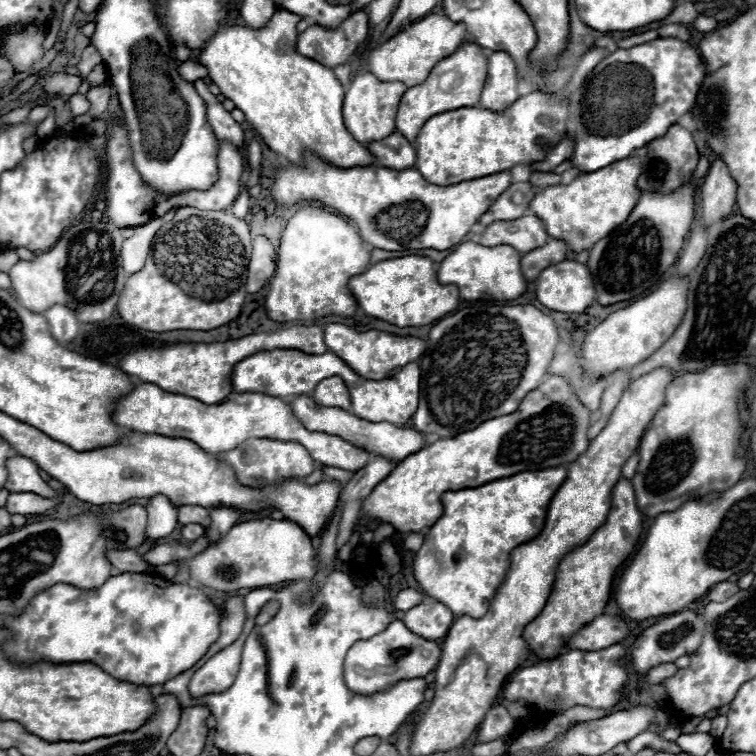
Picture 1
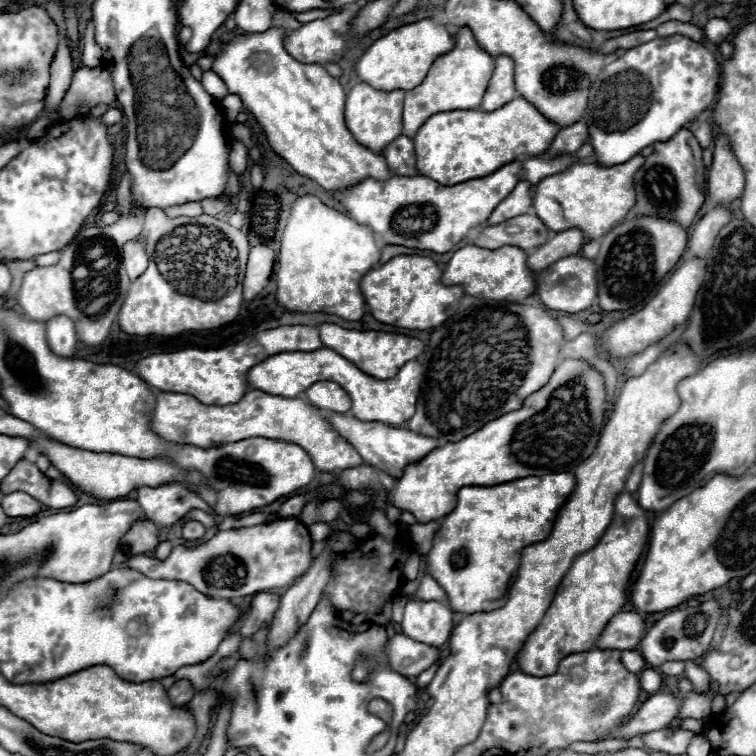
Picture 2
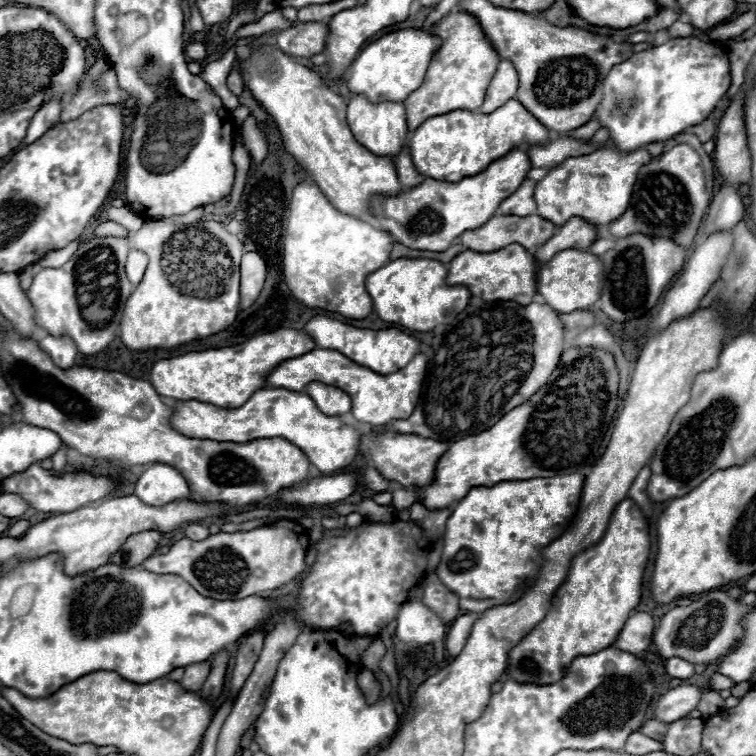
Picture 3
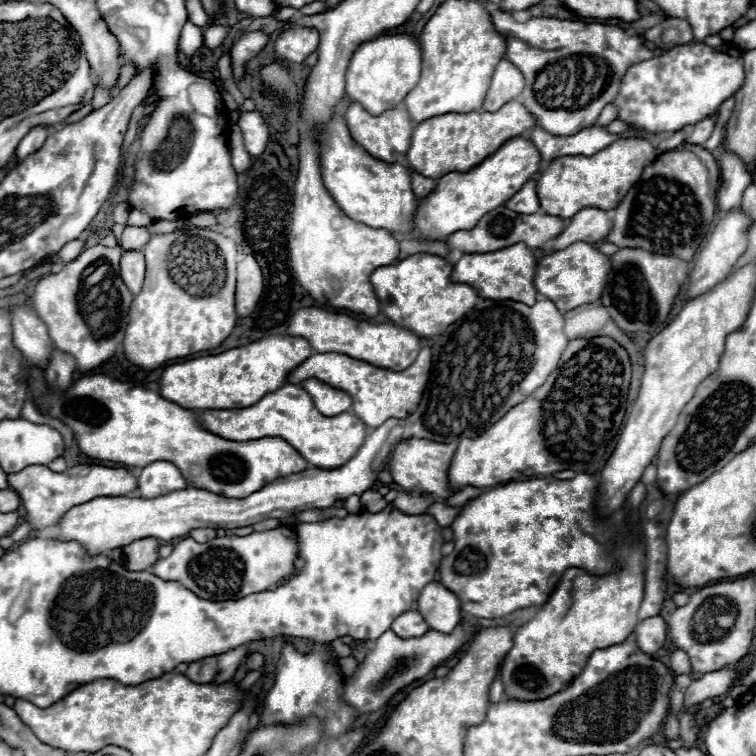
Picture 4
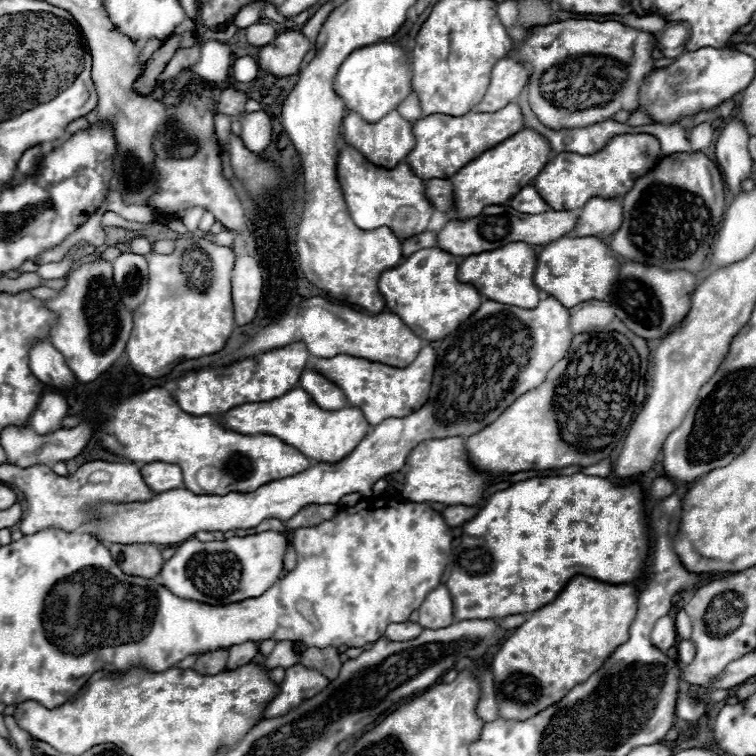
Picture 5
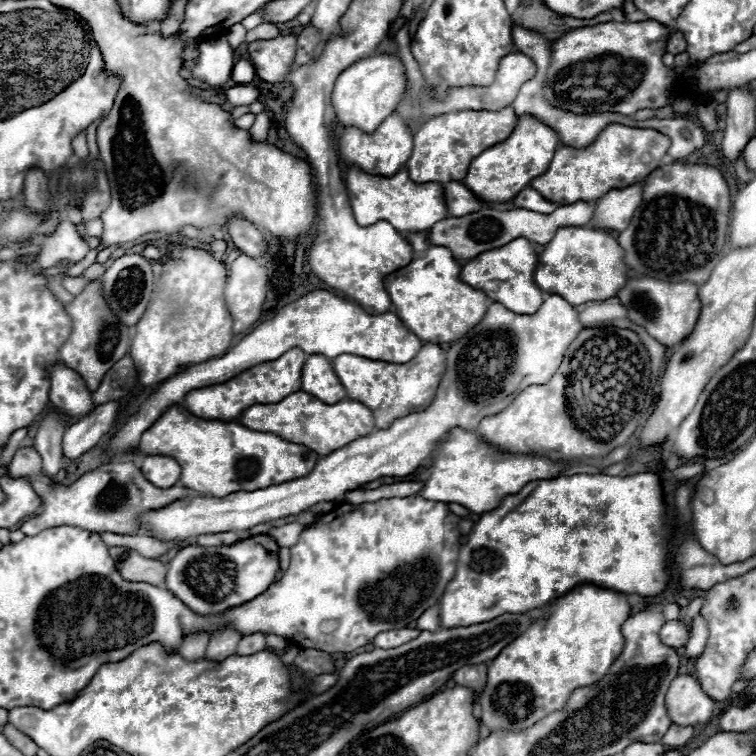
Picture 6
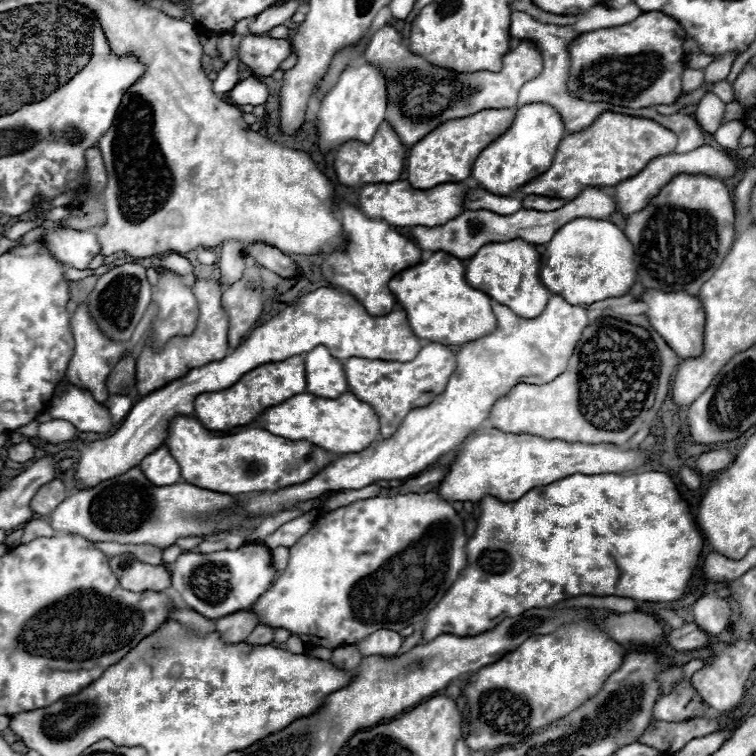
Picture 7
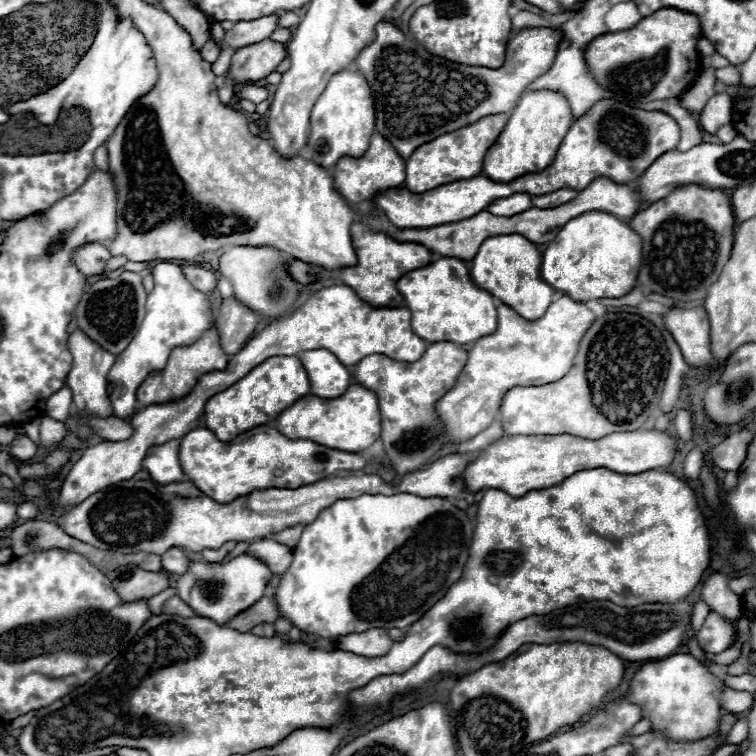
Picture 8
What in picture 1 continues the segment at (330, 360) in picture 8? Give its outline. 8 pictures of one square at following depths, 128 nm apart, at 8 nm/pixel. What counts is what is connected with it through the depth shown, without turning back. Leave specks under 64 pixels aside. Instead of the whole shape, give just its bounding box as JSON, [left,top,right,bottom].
[312,376,350,410]

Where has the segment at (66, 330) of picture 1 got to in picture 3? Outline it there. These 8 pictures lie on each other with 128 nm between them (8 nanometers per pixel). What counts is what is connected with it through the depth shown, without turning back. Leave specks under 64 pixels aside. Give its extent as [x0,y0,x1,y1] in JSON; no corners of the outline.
[40,334,76,368]

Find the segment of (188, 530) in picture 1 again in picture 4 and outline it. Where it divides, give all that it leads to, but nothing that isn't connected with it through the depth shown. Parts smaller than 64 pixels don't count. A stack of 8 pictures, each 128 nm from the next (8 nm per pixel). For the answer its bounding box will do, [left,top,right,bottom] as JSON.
[188,528,216,542]

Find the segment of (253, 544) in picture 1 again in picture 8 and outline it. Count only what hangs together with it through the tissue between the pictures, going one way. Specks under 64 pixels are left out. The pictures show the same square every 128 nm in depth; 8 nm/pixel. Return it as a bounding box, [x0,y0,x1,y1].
[176,554,274,626]

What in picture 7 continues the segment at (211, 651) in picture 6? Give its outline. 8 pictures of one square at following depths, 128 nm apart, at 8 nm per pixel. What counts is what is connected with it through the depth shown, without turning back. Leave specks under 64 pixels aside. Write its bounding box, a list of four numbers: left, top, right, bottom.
[216,610,260,644]

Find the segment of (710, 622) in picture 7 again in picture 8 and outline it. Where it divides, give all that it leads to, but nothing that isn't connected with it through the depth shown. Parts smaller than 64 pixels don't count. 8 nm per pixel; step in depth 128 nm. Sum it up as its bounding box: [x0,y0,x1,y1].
[702,572,740,620]

